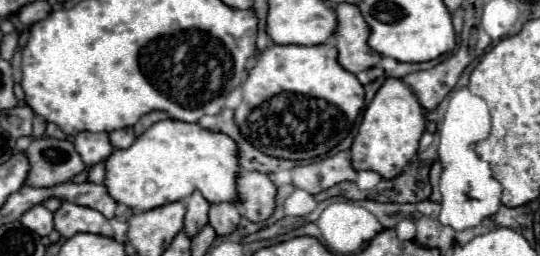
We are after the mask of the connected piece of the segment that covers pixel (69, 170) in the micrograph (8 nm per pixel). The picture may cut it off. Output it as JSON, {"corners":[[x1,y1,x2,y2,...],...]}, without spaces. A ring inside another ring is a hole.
{"corners":[[32,139,26,153,30,161,28,185,32,187,52,187,70,181,74,175,86,169,72,141,68,139]]}

